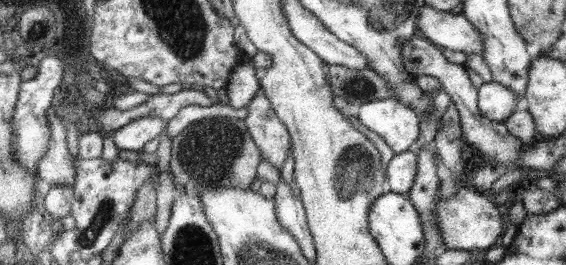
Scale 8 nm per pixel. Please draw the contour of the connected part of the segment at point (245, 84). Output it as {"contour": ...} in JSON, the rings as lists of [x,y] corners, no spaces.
{"contour":[[[245,56],[244,63],[235,67],[230,84],[225,87],[228,103],[236,109],[246,108],[261,89],[259,78],[260,72],[255,64],[250,62],[249,56]]]}

